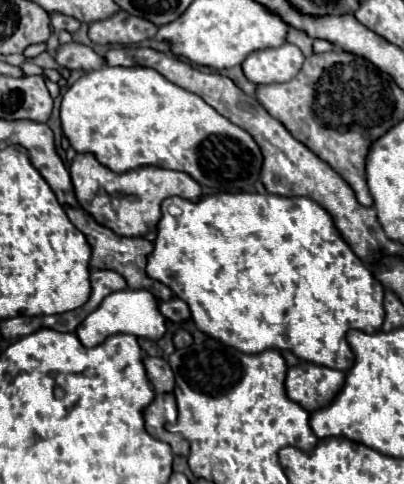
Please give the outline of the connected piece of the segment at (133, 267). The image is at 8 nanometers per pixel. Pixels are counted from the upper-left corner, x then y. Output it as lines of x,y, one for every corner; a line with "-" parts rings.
64,205
64,211
66,211
68,219
74,223
74,227
86,237
86,241
92,249
92,255
90,255
90,267
92,269
114,269
116,273
120,273
126,279
130,289
146,289
160,301
172,299
172,291
168,287
164,287
160,281
150,279
144,271
146,269
146,257
154,249
154,245
150,241
146,241
144,237
120,237
120,235
112,233
108,227
102,227
100,223
96,223
88,213
84,213
78,207

